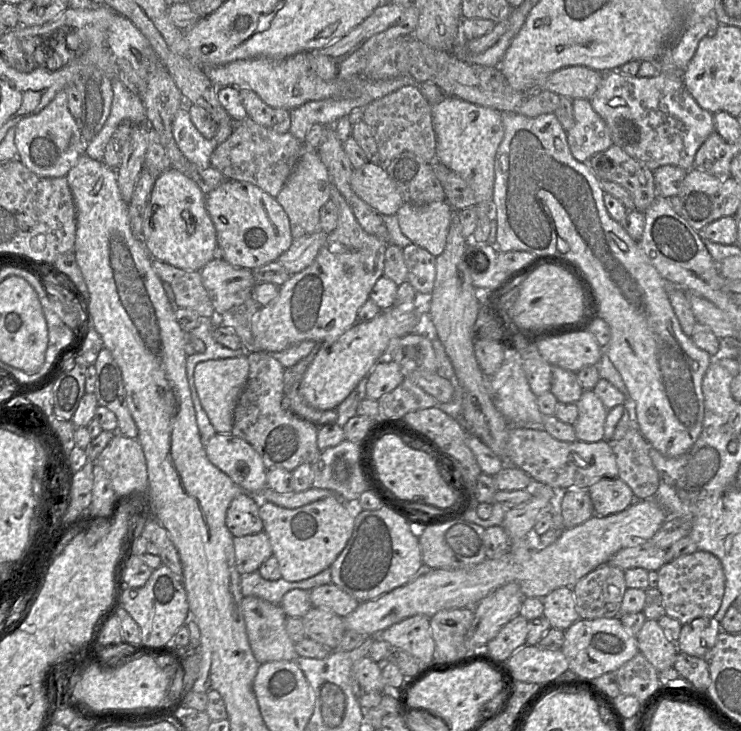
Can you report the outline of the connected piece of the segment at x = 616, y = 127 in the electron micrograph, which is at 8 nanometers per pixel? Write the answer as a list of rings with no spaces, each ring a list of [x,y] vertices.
[[[617,70],[606,72],[603,73],[602,82],[598,90],[589,101],[594,111],[603,119],[603,121],[607,125],[613,144],[619,146],[629,156],[646,166],[651,171],[655,171],[657,168],[664,165],[677,166],[686,171],[689,171],[691,168],[694,167],[694,158],[698,149],[703,144],[703,142],[709,137],[709,135],[715,131],[713,114],[702,109],[698,105],[698,103],[686,89],[683,77],[677,77],[676,75],[669,75],[666,73],[659,72],[654,77],[638,77],[637,75],[624,75]]]

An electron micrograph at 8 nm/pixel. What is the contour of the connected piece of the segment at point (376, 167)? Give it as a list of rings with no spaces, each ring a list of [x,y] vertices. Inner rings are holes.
[[[367,162],[354,169],[351,187],[356,195],[381,216],[395,215],[403,205],[403,199],[382,164]]]

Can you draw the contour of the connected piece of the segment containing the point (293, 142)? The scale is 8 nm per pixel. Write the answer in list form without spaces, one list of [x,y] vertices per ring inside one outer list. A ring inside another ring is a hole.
[[[250,117],[243,121],[235,121],[232,134],[213,151],[210,157],[211,167],[220,171],[227,179],[251,183],[273,197],[276,197],[290,173],[295,167],[298,159],[307,150],[307,145],[296,139],[289,131],[279,134],[269,128],[259,125]]]

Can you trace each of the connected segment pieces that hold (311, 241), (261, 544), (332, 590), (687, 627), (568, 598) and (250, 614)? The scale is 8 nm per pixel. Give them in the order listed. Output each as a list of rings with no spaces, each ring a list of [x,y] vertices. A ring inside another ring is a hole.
[[[319,230],[310,235],[293,239],[291,246],[277,259],[290,275],[307,268],[315,260],[324,245],[327,235]]]
[[[265,531],[234,537],[233,543],[236,569],[240,575],[258,571],[260,566],[273,555],[271,543]]]
[[[333,583],[312,589],[310,599],[313,607],[329,609],[341,618],[352,613],[360,604],[360,601]]]
[[[714,617],[696,618],[682,625],[676,645],[681,652],[703,658],[716,644],[720,631],[720,622]]]
[[[572,587],[558,588],[542,600],[543,616],[549,621],[551,628],[566,631],[580,619],[576,611]]]
[[[243,597],[242,613],[251,650],[257,662],[295,661],[295,643],[286,631],[288,617],[280,604],[261,598]]]

